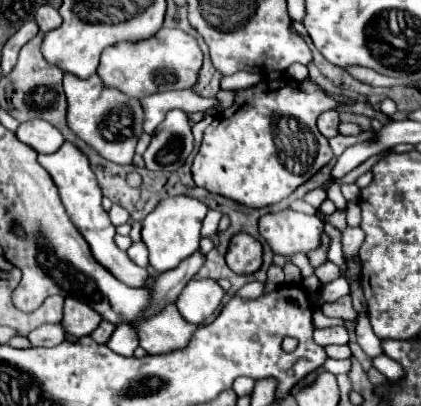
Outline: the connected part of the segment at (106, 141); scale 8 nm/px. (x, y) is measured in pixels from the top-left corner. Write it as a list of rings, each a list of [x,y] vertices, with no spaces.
[[[64,75],[64,93],[68,99],[68,127],[90,147],[94,147],[104,159],[112,163],[130,165],[136,149],[136,141],[142,133],[142,107],[138,99],[126,97],[112,87],[104,87],[98,75],[78,79],[76,75]]]

